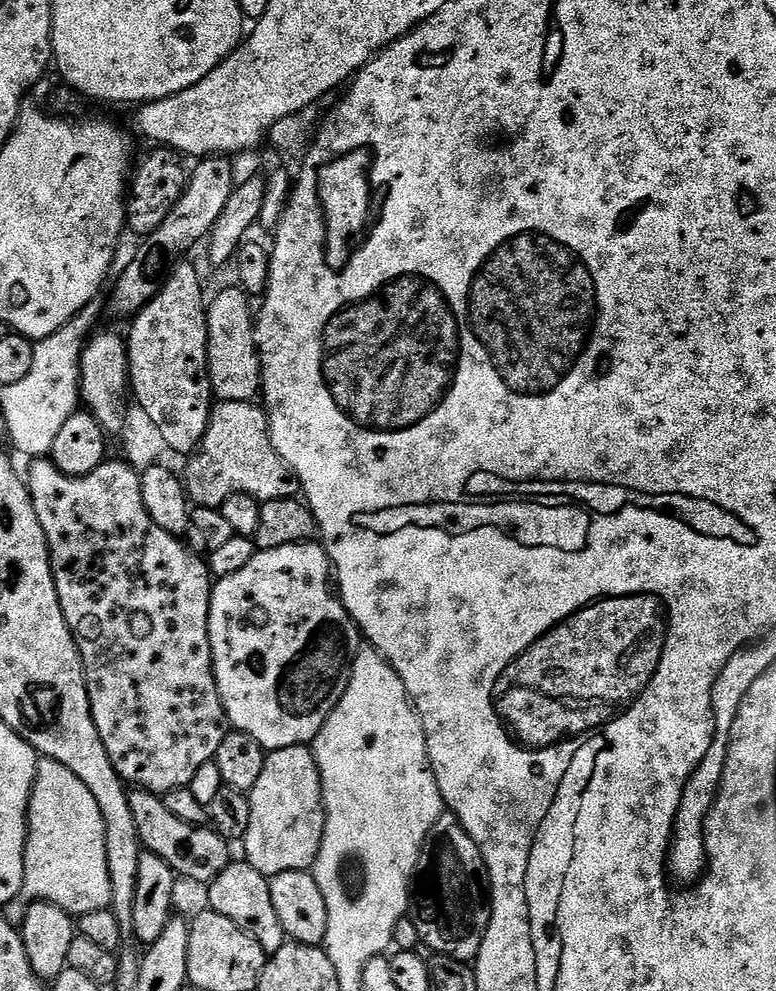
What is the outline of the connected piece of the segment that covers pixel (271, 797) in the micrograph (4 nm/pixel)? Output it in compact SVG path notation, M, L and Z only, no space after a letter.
M299 744L268 752L258 783L247 793L250 826L242 841L243 859L266 877L306 872L318 858L324 837L324 795L311 747Z

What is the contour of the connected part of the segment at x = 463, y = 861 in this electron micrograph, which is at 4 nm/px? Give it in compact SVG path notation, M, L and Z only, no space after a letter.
M446 810L438 818L438 822L430 826L430 834L426 834L421 848L411 887L410 918L418 930L423 947L433 948L431 951L441 956L472 962L480 952L482 938L486 934L491 917L488 873L484 870L480 847L476 845L474 838L470 838L470 834L466 834L456 815Z

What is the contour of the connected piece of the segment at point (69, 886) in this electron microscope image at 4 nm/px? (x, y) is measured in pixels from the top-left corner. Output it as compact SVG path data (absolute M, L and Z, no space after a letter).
M47 758L36 765L36 781L28 803L24 877L19 898L7 905L8 920L16 922L21 919L25 902L53 904L73 918L90 914L90 910L112 907L102 810L98 810L94 794L90 794L66 766Z

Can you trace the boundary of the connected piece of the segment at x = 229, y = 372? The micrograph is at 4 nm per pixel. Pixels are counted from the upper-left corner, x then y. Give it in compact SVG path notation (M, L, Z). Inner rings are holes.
M233 286L224 288L216 297L211 297L208 309L208 375L212 378L212 394L217 401L229 400L242 402L255 401L260 387L260 353L256 350L256 325L254 308L251 308L250 297L243 288Z

